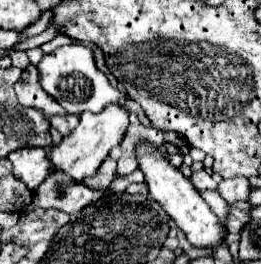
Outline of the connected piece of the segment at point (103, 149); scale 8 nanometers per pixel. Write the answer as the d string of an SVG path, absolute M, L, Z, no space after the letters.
M118 103L104 107L104 111L100 111L98 115L82 113L76 129L70 135L66 135L58 145L52 145L52 151L48 153L54 171L62 171L74 183L82 183L86 177L92 177L100 167L100 163L108 157L110 149L122 141L126 127L128 127L128 111Z

